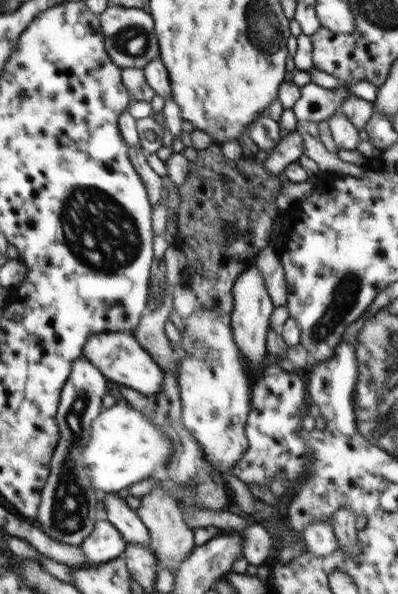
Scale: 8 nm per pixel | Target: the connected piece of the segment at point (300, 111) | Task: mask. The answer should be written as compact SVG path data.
M314 83L301 88L301 97L292 111L297 121L320 122L328 120L339 112L342 102L350 96L346 89L328 90Z

